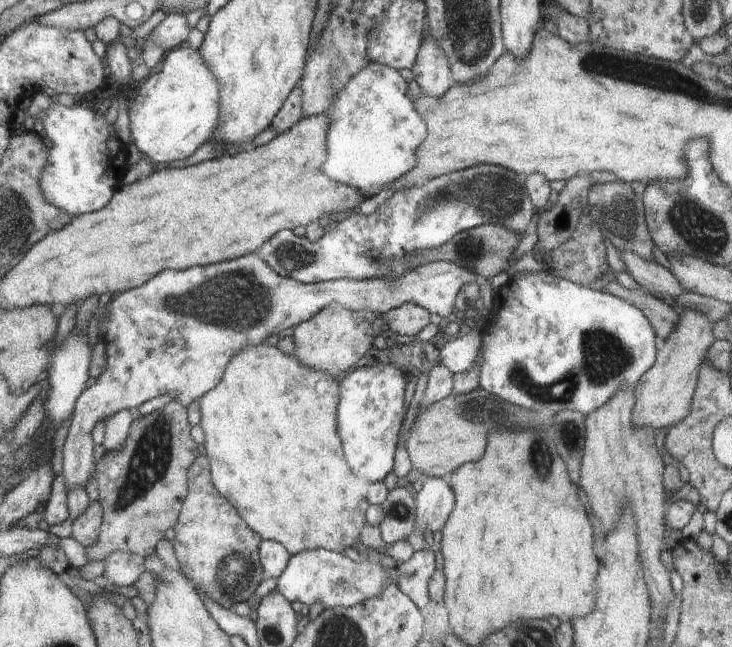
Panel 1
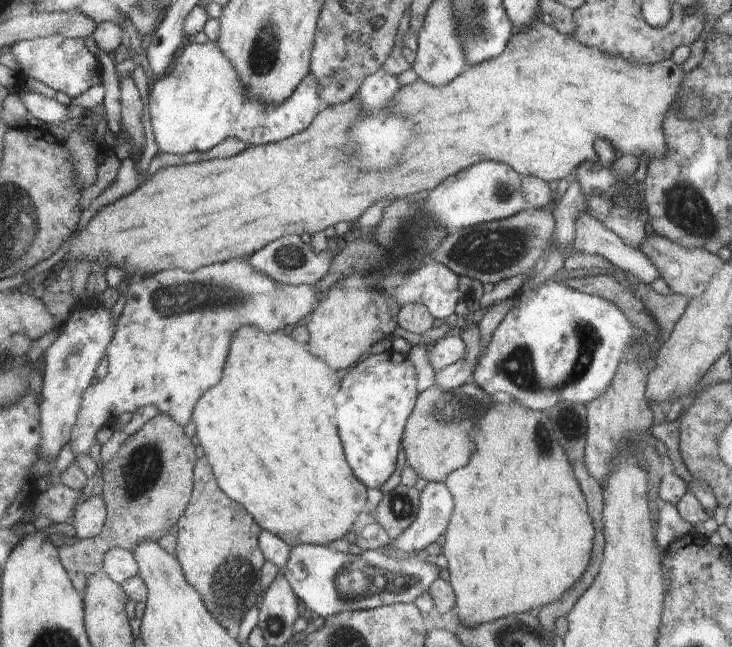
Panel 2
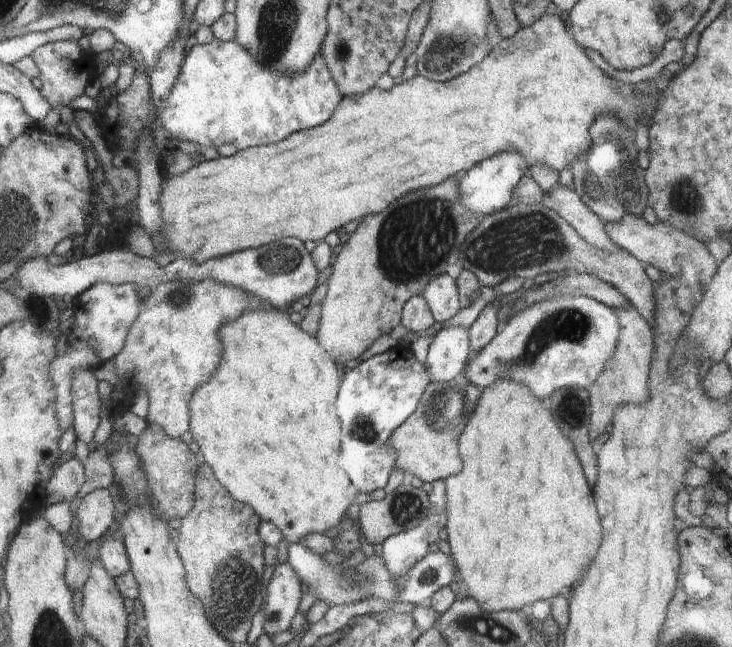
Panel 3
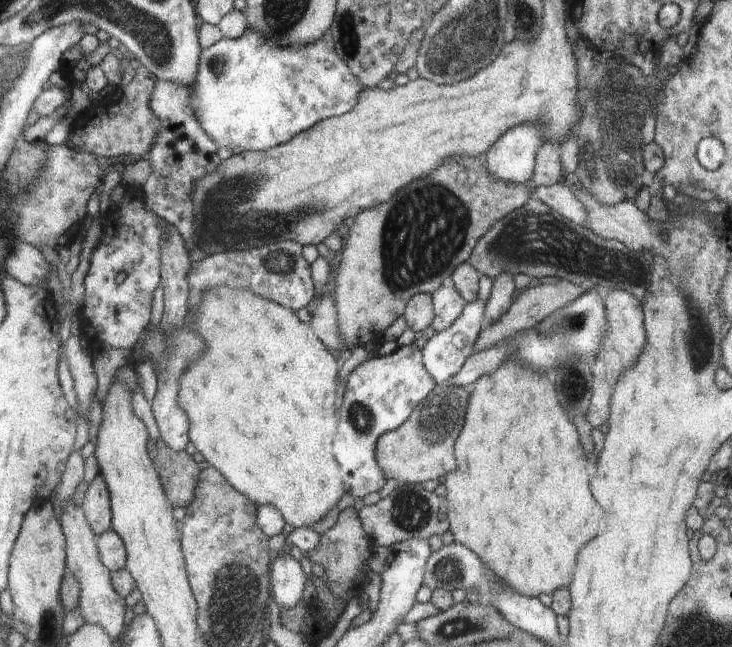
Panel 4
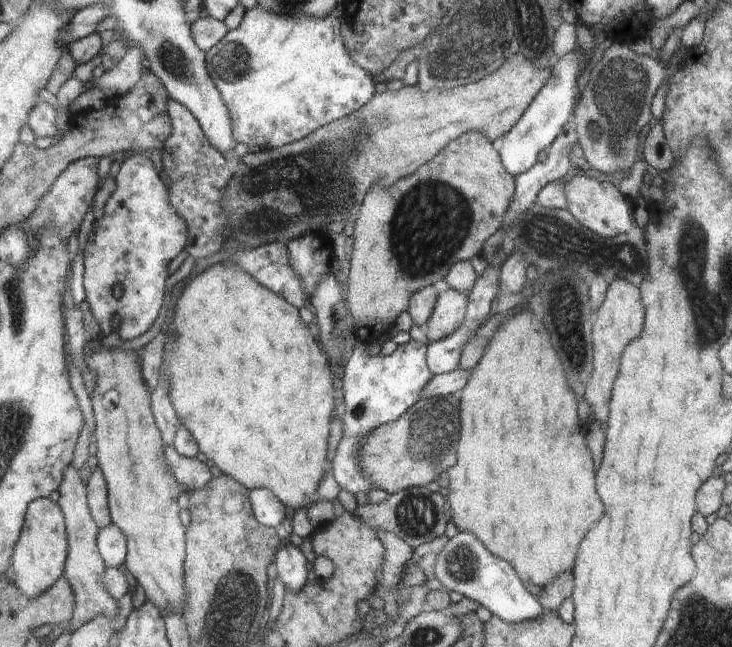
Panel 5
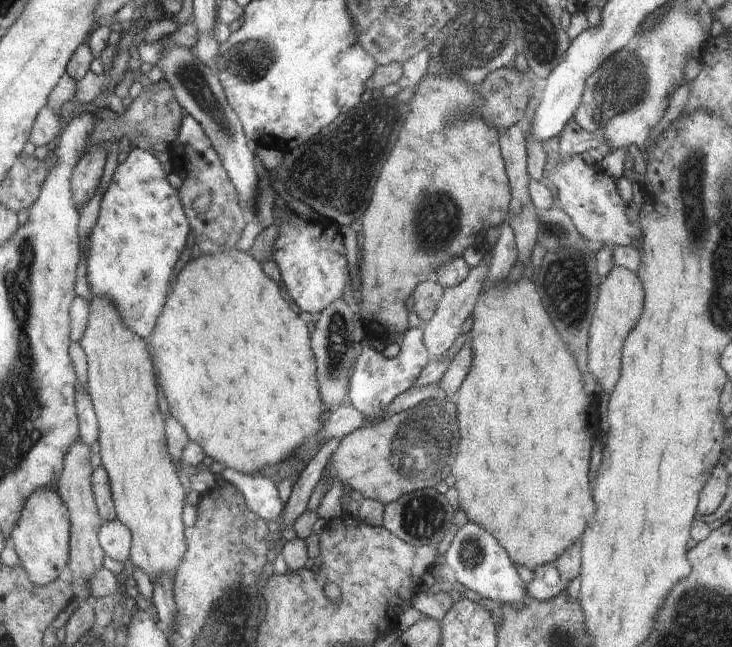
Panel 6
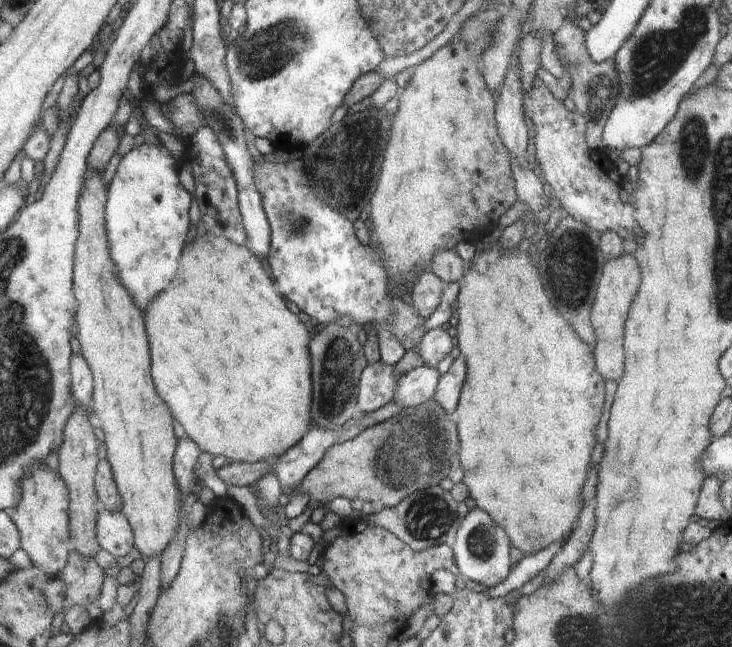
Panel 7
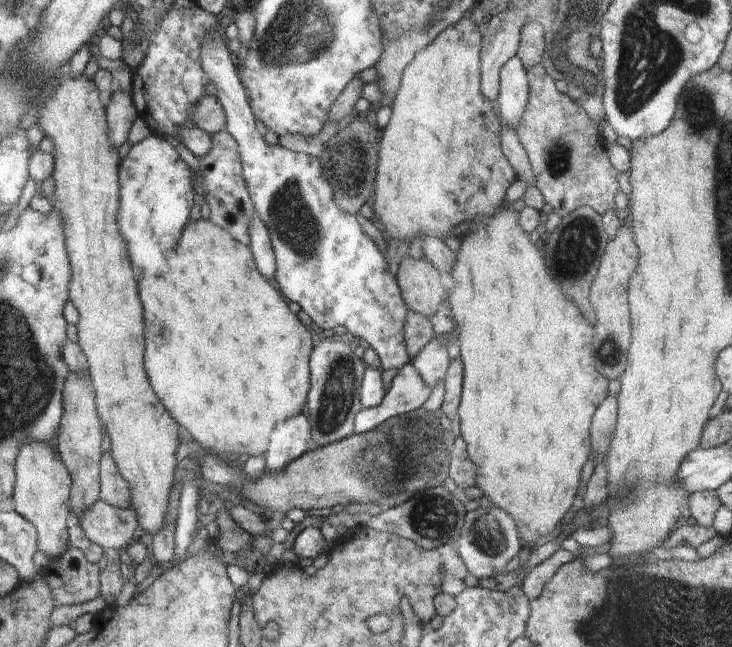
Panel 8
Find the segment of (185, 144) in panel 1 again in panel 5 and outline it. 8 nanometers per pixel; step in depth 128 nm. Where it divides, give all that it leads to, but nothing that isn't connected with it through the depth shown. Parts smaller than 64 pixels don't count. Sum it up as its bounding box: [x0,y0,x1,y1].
[205,4,376,149]

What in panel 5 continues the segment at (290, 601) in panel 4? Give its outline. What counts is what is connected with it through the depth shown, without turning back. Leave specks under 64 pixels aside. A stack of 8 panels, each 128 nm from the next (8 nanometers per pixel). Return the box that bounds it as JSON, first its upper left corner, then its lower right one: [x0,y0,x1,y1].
[274,542,308,592]

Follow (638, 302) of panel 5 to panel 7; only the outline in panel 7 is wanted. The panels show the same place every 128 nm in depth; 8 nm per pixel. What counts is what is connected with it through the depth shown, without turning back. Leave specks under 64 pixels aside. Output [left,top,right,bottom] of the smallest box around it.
[592,256,640,380]

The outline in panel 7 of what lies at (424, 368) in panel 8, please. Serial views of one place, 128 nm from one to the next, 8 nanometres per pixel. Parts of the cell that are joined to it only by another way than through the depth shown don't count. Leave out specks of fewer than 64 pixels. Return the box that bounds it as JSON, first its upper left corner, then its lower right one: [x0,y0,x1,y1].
[417,326,456,367]

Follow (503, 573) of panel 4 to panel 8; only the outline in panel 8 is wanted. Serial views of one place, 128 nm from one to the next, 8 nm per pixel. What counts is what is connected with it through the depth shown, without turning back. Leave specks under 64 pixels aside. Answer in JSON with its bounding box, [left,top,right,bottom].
[446,204,608,552]

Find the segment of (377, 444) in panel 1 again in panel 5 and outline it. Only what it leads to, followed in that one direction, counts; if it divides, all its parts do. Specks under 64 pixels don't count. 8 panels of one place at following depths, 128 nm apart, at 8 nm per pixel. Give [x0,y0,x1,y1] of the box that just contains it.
[332,337,433,496]

